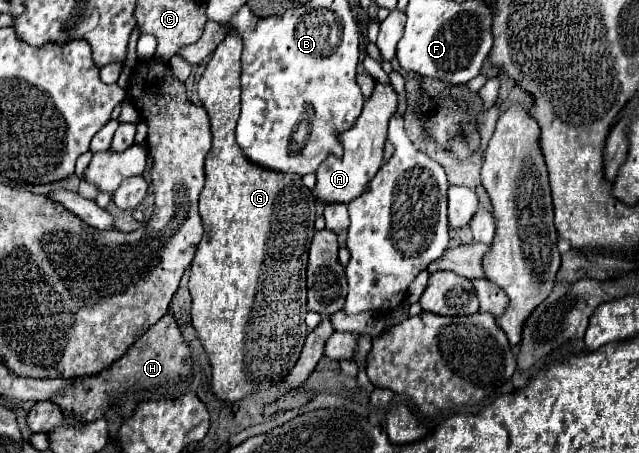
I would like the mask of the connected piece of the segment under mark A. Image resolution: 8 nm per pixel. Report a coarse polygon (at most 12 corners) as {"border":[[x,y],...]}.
{"border":[[377,82],[355,124],[343,156],[317,170],[315,198],[351,202],[383,162],[399,100]]}

